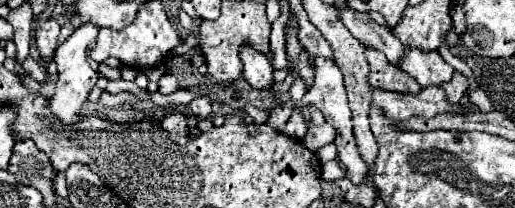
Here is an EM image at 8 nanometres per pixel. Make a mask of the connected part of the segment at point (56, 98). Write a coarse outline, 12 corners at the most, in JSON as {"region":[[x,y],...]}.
{"region":[[82,24],[56,50],[50,112],[64,126],[82,120],[98,74],[88,44],[100,28]]}

